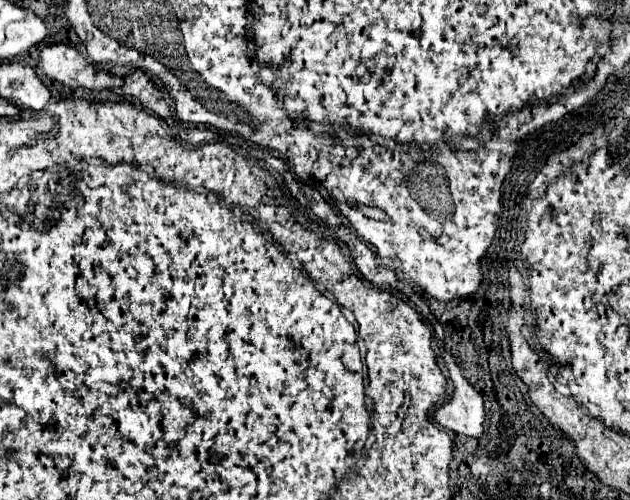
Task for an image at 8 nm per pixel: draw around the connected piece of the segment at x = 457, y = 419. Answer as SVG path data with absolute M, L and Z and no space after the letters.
M450 352L442 353L450 380L454 384L452 398L444 402L436 412L434 420L456 434L466 434L480 438L484 432L484 402L482 396L468 384L468 380L462 376L462 370L454 362L454 356Z

